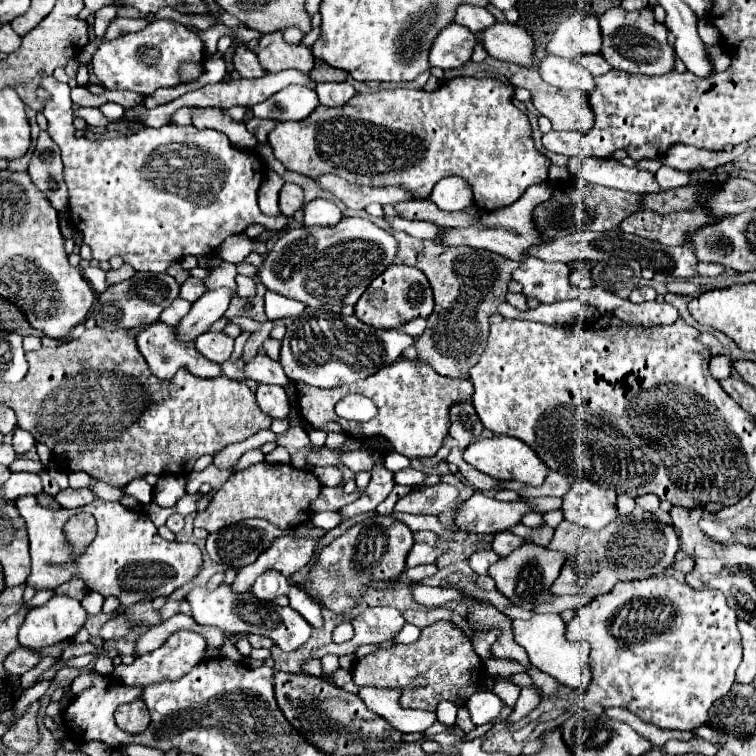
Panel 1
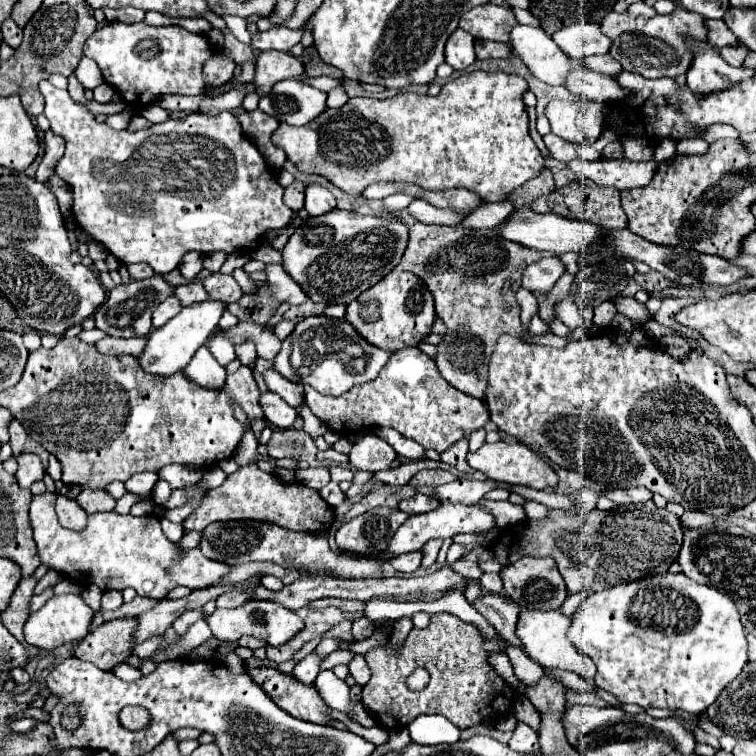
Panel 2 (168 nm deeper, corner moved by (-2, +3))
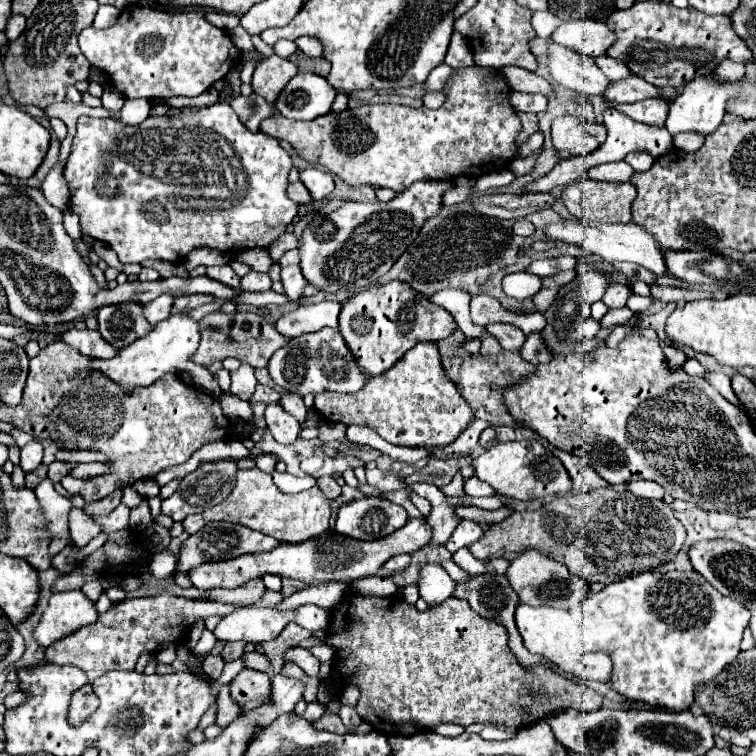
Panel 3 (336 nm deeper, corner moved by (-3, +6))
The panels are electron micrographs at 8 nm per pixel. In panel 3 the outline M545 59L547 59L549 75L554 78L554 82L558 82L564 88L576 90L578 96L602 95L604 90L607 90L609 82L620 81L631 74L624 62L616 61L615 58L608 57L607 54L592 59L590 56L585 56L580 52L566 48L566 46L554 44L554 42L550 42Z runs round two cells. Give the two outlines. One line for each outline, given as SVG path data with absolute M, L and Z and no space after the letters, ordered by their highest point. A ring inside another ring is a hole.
M550 42L546 54L549 75L564 88L576 90L578 96L602 95L611 80L596 66L590 56Z
M607 54L597 56L594 58L594 62L611 82L620 81L631 74L628 66L624 65L624 62L616 61L615 58L608 57Z

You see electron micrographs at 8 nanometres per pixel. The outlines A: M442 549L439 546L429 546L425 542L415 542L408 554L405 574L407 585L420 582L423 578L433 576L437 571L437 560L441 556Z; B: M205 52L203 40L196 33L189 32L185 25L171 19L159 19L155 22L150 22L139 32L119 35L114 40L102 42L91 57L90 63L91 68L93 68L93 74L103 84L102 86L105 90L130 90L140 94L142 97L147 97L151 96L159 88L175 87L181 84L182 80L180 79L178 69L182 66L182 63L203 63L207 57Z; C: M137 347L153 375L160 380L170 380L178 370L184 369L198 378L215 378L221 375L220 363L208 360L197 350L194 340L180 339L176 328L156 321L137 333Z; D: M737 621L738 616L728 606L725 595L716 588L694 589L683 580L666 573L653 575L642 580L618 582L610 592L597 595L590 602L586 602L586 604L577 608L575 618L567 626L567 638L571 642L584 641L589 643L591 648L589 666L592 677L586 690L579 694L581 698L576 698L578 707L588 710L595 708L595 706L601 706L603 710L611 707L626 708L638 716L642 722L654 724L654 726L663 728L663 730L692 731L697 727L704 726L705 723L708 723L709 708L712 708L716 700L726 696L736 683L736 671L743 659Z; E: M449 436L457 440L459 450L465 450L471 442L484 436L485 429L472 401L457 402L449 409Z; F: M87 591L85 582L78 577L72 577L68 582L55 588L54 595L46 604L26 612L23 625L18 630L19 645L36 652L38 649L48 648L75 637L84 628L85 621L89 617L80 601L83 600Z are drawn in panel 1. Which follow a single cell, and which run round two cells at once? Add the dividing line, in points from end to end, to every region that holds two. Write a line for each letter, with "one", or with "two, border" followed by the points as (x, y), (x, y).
A: two, border (435, 565), (433, 563), (426, 563), (408, 568)
B: one
C: one
D: one
E: one
F: two, border (53, 595), (69, 595), (79, 601)

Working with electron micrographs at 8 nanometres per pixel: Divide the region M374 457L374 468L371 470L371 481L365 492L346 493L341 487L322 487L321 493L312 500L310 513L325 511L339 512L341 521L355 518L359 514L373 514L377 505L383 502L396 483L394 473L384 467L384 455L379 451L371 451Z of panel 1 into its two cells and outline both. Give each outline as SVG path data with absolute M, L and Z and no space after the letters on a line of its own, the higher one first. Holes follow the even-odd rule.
M371 451L374 457L374 468L371 470L371 481L363 495L352 504L342 506L338 511L341 521L355 518L359 514L373 514L377 505L383 502L396 483L394 482L394 473L384 467L384 455L379 451Z
M322 487L316 500L311 501L309 510L311 514L327 510L339 511L342 506L352 504L362 495L363 492L360 491L346 493L341 487Z

